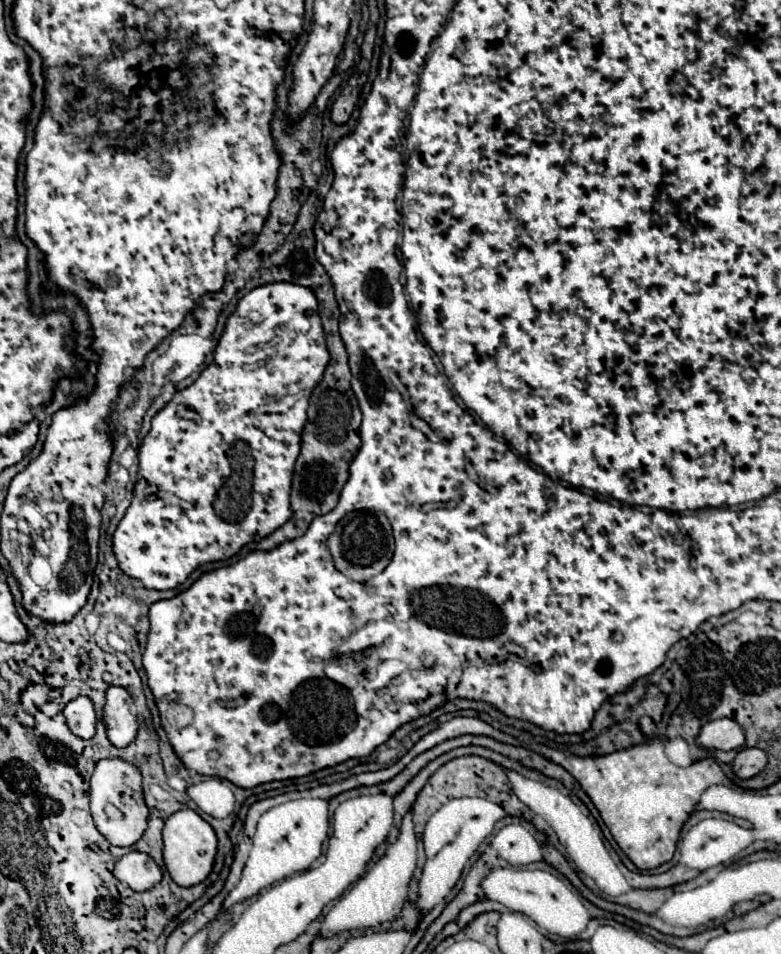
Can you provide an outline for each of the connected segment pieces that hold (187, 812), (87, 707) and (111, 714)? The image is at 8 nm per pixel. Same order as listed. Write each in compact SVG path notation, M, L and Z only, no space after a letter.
M183 808L167 818L163 828L163 844L165 866L179 886L195 886L209 876L217 852L217 836L195 810Z
M79 696L79 698L71 700L65 706L63 714L67 718L71 732L77 734L79 738L91 738L95 734L97 714L95 714L95 706L89 696Z
M111 686L105 698L107 702L103 712L103 722L107 728L107 738L111 740L113 746L125 748L135 740L141 728L139 718L131 712L133 698L125 688L119 686Z

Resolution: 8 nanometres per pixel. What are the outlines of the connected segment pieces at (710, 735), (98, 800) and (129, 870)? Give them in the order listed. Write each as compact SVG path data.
M719 718L711 720L701 728L699 744L705 748L717 748L717 750L735 750L745 744L745 732L743 728L731 720L731 718Z
M103 758L97 762L91 778L91 812L97 830L113 846L133 846L147 828L149 808L143 798L143 776L139 768L123 758Z
M129 852L115 864L115 876L133 890L149 890L161 882L163 872L145 852Z

